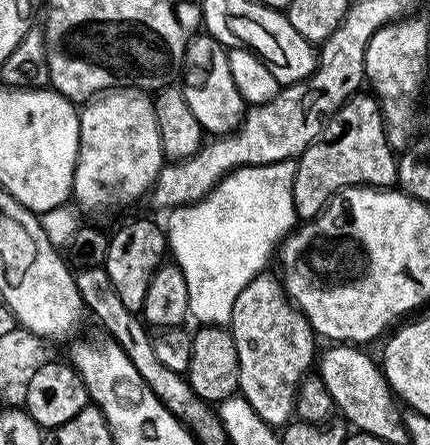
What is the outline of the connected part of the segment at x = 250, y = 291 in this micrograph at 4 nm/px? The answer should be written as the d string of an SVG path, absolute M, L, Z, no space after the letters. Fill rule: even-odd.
M265 271L259 273L254 279L250 279L250 283L246 283L246 287L242 287L242 291L238 295L238 299L234 299L234 307L232 308L232 320L230 322L230 332L234 339L234 347L238 347L238 375L240 376L239 396L246 399L246 403L250 403L250 407L254 407L254 411L258 411L258 415L262 415L262 419L267 425L273 427L283 427L293 420L294 410L296 407L296 392L300 390L300 382L304 380L308 369L313 368L314 362L318 357L318 348L316 349L317 334L312 331L312 324L304 317L303 311L297 309L292 301L288 298L288 292L284 289L283 280L279 276L273 275L271 272Z

